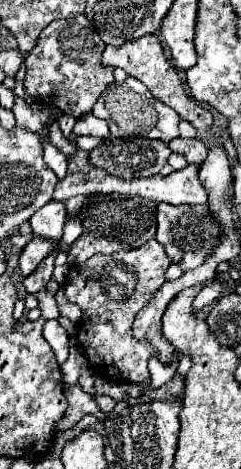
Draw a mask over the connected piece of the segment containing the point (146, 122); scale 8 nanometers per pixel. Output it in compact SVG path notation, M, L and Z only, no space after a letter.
M127 78L125 82L115 82L97 100L93 114L97 118L103 118L109 124L111 136L115 138L127 138L127 136L143 136L143 138L153 138L169 144L169 140L179 136L179 114L165 106L163 102L155 100L151 92L137 80L137 78Z

